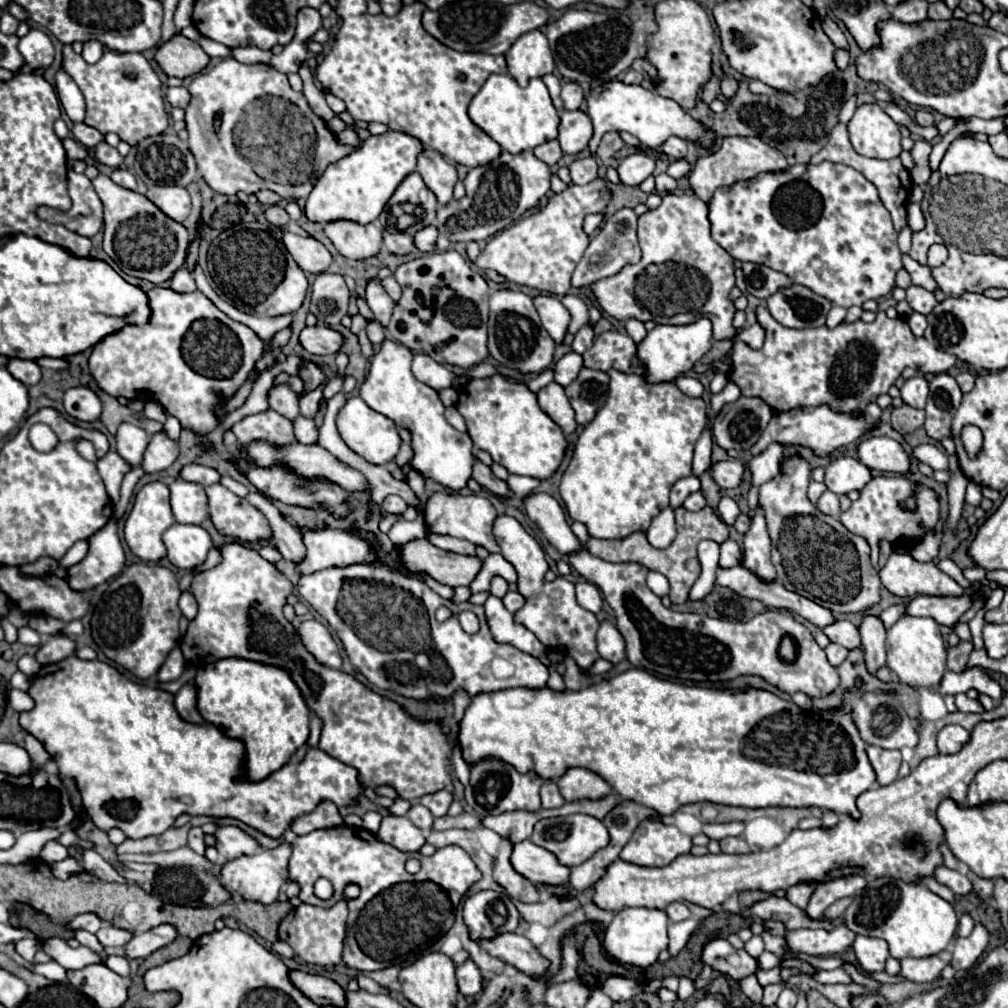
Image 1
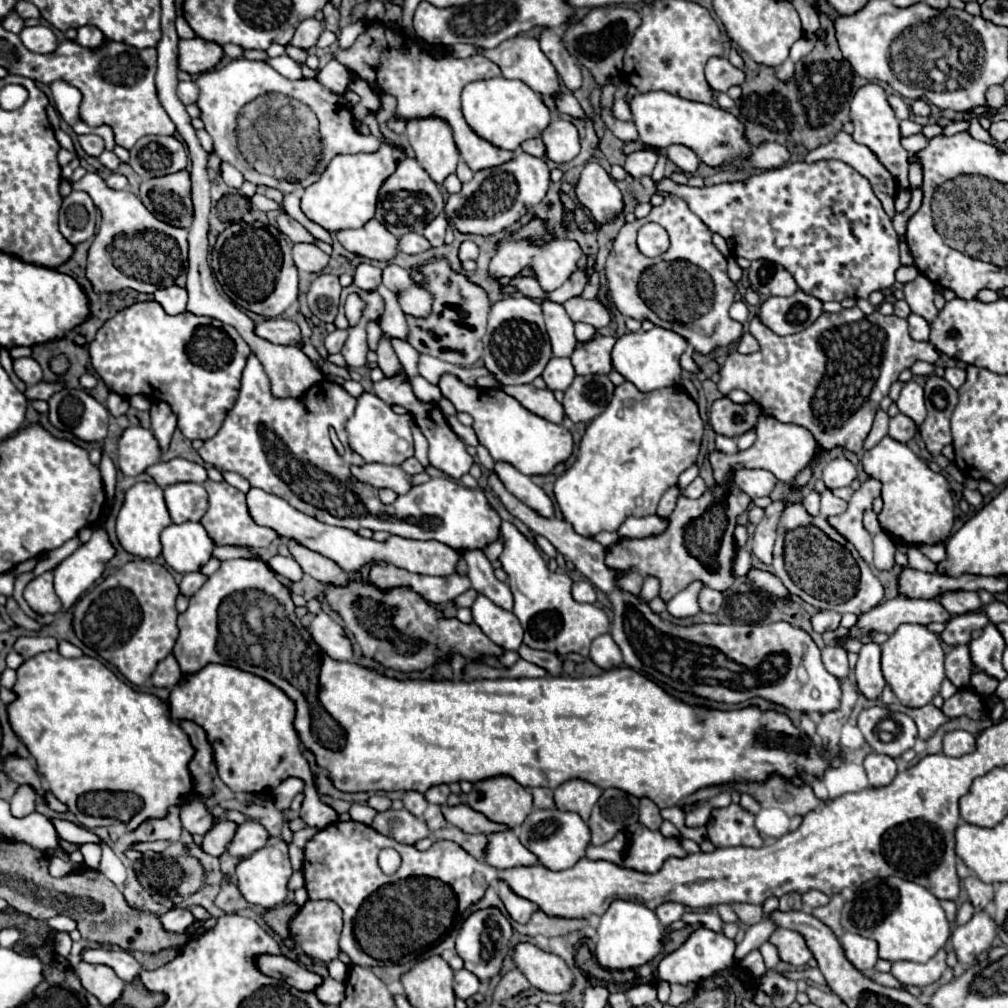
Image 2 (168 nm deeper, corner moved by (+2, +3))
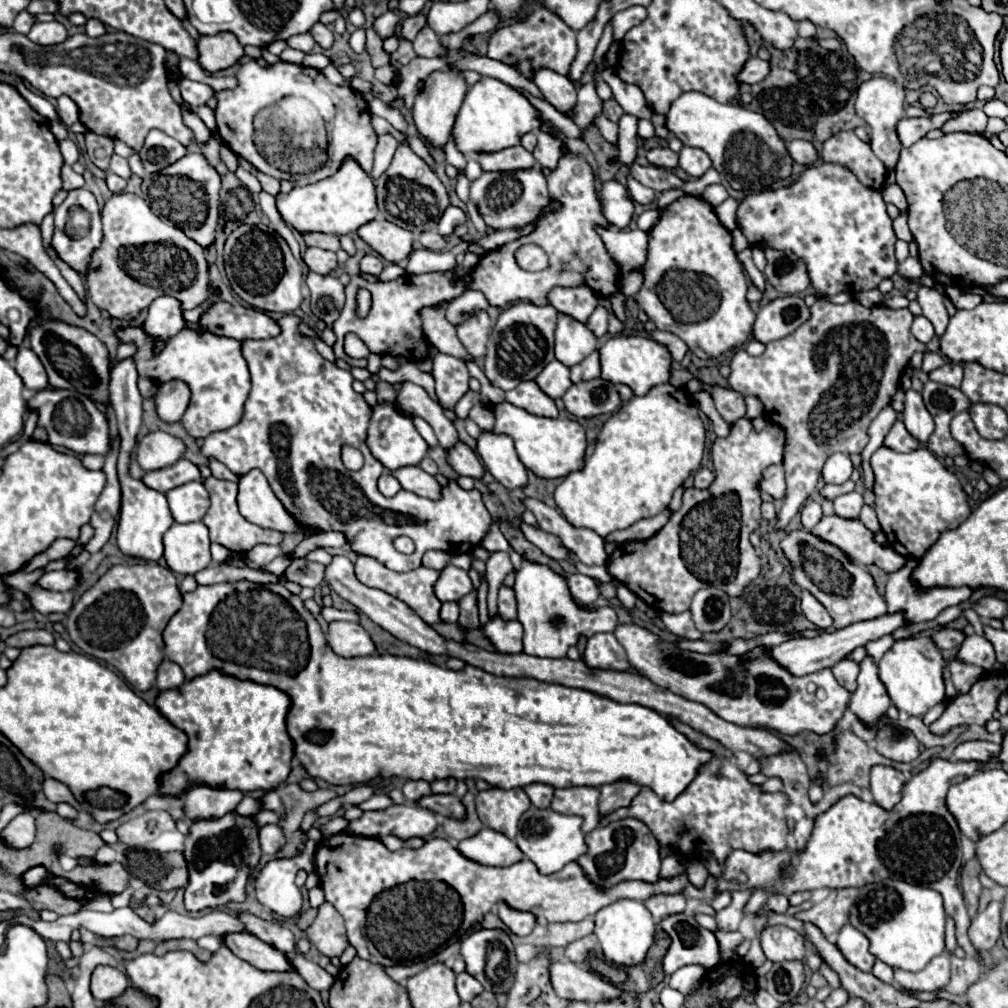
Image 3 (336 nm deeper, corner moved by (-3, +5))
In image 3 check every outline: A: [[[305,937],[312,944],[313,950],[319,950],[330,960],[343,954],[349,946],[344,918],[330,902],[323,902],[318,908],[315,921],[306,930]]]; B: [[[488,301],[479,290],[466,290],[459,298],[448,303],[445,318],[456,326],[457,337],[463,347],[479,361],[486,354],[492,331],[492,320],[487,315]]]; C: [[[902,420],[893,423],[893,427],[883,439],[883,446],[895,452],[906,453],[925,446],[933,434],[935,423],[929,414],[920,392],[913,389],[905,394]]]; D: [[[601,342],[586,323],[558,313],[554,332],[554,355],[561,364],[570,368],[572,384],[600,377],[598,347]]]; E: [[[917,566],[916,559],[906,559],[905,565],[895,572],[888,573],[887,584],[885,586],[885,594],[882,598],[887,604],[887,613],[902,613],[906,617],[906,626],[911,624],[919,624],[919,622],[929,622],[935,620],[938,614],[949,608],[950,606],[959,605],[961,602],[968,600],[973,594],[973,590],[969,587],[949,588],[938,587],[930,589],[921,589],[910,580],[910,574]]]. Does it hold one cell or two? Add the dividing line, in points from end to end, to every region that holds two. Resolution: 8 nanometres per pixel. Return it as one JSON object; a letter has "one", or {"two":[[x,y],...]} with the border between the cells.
{"A":"one","B":{"two":[[485,311],[478,311],[466,317],[456,326]]},"C":{"two":[[902,420],[906,430],[921,445]]},"D":{"two":[[597,351],[589,353],[570,369]]},"E":"one"}

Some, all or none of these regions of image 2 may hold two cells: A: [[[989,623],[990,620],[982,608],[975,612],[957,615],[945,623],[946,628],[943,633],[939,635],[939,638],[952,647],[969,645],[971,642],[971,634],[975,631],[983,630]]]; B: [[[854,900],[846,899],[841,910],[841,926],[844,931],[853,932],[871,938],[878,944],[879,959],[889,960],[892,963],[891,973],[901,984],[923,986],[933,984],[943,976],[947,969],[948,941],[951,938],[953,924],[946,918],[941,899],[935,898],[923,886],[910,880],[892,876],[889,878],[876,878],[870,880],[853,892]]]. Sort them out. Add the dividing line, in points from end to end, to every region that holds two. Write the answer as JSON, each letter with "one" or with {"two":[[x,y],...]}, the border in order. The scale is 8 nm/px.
{"A":"one","B":{"two":[[945,948],[941,948],[925,962],[899,959],[892,963]]}}

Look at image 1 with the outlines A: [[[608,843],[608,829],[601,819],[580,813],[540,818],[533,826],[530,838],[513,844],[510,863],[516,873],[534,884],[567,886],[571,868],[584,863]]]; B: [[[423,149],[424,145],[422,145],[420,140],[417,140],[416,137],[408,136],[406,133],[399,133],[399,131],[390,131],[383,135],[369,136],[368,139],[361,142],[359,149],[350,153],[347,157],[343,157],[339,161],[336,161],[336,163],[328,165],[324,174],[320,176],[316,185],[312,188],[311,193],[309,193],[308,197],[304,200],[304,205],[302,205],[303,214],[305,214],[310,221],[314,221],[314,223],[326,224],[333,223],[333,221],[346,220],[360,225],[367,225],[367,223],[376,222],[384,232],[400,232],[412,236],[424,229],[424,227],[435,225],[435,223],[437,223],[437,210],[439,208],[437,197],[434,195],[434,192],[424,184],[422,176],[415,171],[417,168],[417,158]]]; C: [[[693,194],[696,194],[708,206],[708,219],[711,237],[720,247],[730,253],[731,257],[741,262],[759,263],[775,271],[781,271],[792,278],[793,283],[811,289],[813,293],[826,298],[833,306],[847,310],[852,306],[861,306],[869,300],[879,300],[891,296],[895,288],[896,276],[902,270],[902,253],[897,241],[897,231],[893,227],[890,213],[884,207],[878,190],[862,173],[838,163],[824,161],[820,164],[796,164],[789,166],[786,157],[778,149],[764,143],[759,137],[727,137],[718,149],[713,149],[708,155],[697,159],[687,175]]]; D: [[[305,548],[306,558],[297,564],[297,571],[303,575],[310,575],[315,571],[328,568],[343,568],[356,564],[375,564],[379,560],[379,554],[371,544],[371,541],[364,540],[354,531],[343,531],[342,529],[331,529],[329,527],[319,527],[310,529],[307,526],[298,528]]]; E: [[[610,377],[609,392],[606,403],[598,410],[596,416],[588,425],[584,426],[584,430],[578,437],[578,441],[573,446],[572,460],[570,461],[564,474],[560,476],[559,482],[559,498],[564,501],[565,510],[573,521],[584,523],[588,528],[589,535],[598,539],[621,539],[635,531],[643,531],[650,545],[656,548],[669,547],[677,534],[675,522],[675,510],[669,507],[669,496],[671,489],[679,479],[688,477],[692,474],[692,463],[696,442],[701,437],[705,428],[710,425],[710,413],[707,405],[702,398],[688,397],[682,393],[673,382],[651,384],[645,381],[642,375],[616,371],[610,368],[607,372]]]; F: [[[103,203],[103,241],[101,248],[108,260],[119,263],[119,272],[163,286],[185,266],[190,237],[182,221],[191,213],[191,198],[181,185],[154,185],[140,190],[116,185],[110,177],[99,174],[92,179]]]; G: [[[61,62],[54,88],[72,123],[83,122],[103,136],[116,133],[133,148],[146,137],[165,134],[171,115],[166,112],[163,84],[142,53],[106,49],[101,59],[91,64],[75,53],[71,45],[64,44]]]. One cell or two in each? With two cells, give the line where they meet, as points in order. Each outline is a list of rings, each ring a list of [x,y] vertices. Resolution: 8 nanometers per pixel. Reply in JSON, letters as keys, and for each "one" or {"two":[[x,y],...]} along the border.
{"A":{"two":[[529,838],[534,844],[547,849],[561,864],[570,868]]},"B":{"two":[[414,171],[410,172],[395,187],[376,221]]},"C":{"two":[[789,166],[785,169],[760,172],[751,178],[720,186],[714,191],[708,203]]},"D":"one","E":{"two":[[668,506],[649,523],[645,531]]},"F":{"two":[[143,192],[162,212],[180,223]]},"G":{"two":[[60,70],[63,70],[72,79],[84,97],[85,110],[83,121]]}}

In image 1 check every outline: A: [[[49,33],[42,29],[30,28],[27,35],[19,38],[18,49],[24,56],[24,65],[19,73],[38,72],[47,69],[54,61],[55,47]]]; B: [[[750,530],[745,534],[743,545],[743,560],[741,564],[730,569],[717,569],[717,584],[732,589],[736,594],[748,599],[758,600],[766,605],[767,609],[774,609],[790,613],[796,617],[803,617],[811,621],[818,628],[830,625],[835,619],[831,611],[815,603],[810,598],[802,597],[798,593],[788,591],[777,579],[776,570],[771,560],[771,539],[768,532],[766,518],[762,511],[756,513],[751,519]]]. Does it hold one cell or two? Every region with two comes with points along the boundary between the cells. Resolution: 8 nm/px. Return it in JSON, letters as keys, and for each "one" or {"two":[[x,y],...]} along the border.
{"A":"one","B":{"two":[[740,564],[743,564],[764,580],[776,579]]}}

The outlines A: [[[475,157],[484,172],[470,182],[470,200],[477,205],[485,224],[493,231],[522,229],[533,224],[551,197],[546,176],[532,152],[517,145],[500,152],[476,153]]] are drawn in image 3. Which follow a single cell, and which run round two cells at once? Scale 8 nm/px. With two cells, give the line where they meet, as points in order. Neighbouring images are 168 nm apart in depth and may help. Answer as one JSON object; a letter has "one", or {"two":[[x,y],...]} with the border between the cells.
{"A":{"two":[[537,167],[513,169],[510,171],[484,171]]}}

